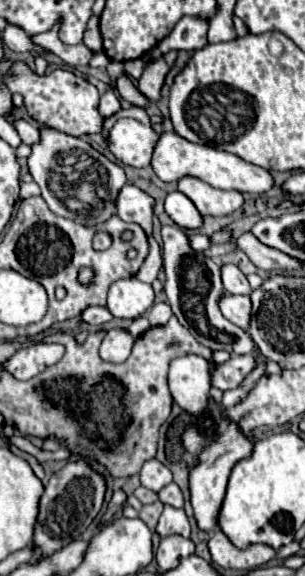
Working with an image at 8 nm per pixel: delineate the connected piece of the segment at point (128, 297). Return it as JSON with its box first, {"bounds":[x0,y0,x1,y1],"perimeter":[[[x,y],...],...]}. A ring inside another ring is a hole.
{"bounds":[108,278,154,318],"perimeter":[[[138,278],[116,280],[108,290],[108,310],[116,318],[138,318],[154,304],[154,290]]]}

